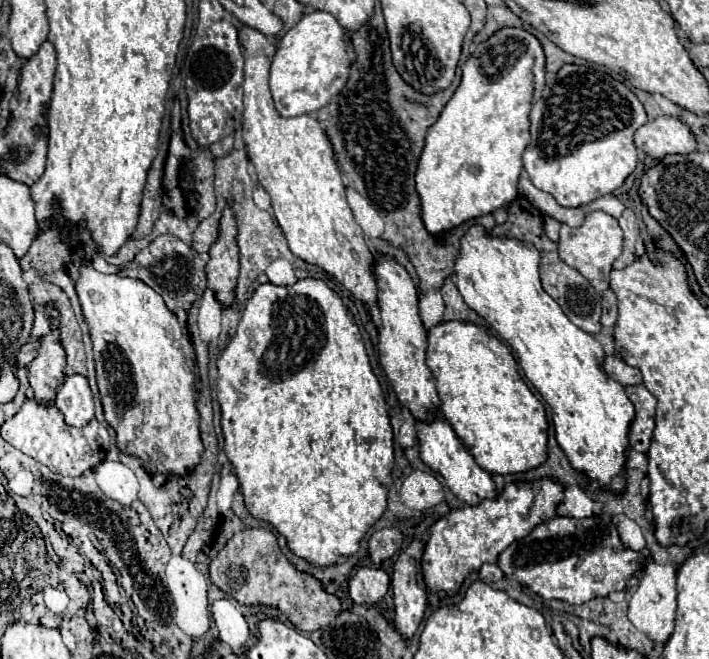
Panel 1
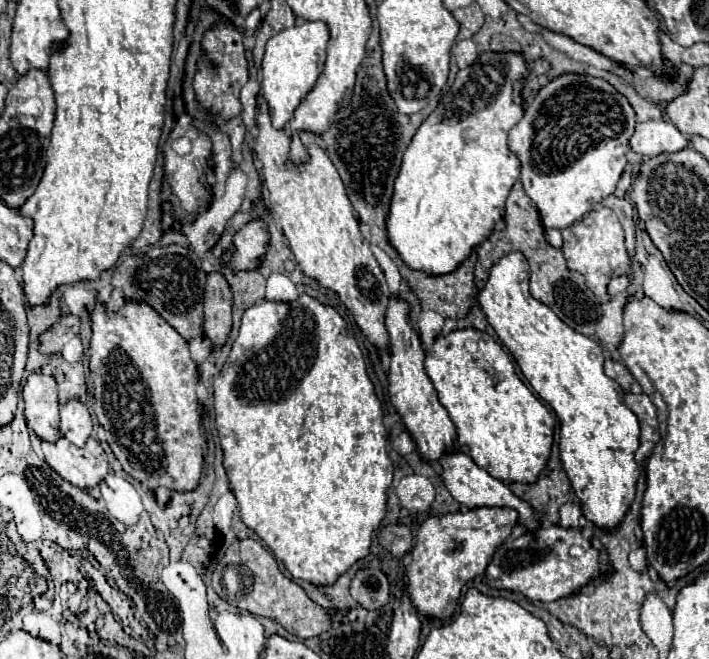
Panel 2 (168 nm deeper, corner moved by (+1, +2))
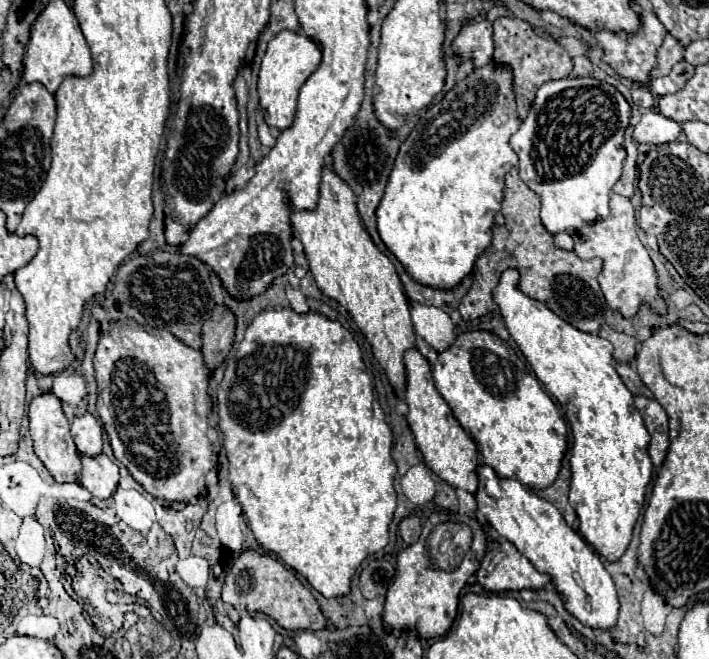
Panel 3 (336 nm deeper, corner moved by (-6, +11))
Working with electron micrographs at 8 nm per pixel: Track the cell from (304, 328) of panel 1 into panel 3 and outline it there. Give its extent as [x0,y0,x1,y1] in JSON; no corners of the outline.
[218,308,396,598]

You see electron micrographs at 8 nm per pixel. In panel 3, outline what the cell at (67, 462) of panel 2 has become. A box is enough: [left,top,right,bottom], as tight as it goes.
[80,454,120,500]

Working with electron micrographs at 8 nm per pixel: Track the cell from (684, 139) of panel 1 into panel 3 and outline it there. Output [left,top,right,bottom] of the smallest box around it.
[634,110,682,144]

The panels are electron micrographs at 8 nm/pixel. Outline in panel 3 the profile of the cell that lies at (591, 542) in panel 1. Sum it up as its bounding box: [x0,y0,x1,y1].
[476,540,550,592]

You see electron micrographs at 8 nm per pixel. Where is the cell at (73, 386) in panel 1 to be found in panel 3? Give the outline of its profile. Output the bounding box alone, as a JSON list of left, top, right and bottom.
[72,416,102,458]

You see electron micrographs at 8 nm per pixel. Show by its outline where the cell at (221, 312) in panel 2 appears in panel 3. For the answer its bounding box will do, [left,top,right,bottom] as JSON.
[202,306,236,372]

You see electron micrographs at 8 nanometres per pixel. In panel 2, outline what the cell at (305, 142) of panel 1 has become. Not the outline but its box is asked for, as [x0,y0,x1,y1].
[253,95,391,347]

